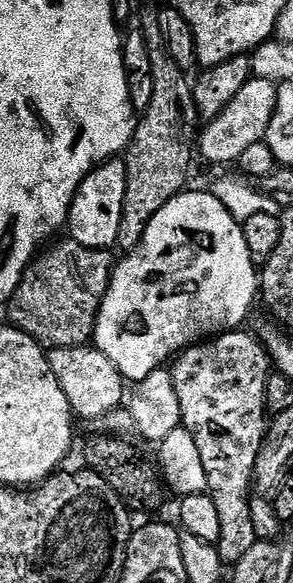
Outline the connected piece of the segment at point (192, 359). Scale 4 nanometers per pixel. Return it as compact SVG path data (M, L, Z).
M228 332L210 340L204 340L180 353L170 367L173 384L176 386L177 400L180 402L182 425L197 443L201 452L201 464L205 464L207 493L221 520L221 536L217 543L219 555L224 564L234 564L246 556L249 548L257 541L253 532L253 512L251 499L255 481L255 465L259 448L267 434L269 415L265 404L267 377L273 373L267 347L258 337L244 332Z

